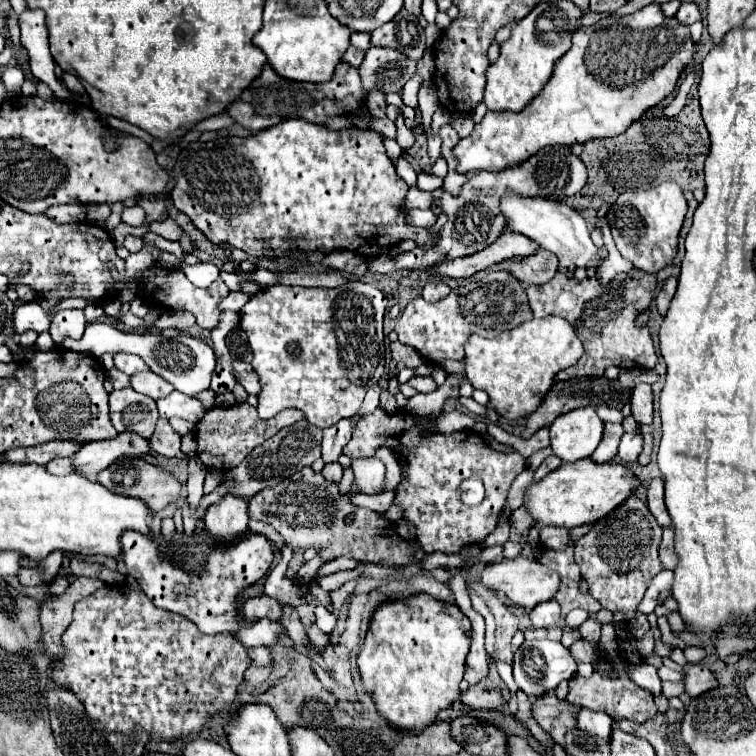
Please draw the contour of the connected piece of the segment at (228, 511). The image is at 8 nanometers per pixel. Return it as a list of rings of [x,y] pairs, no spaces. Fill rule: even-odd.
[[[225,495],[213,503],[205,517],[205,531],[215,543],[231,543],[247,531],[247,501],[241,497]]]

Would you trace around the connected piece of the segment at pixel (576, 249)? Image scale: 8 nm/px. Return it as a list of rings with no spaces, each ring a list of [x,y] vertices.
[[[507,193],[501,199],[501,211],[507,217],[507,225],[513,231],[527,235],[541,247],[553,251],[561,267],[585,267],[587,269],[589,265],[599,261],[601,249],[595,247],[581,213],[573,211],[571,207],[561,205],[557,201],[541,199],[541,197],[517,197],[515,193]]]

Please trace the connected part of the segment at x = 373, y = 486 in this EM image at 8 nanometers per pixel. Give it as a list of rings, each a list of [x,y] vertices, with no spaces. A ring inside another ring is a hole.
[[[377,457],[373,459],[353,459],[351,469],[355,473],[355,483],[361,493],[381,493],[385,487],[385,465]]]

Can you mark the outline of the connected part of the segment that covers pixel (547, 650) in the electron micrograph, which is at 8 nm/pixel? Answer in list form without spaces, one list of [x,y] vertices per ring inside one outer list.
[[[549,639],[529,641],[529,643],[523,643],[515,651],[513,677],[519,685],[519,689],[525,691],[529,697],[535,697],[537,693],[553,691],[559,685],[559,681],[571,679],[575,673],[577,673],[577,663],[569,655],[569,649],[565,649],[561,643],[555,643],[555,641],[549,641]]]

